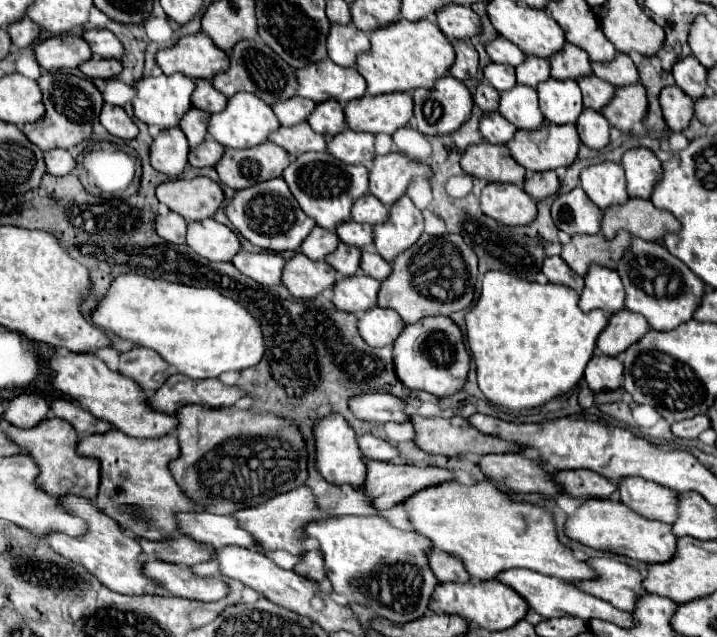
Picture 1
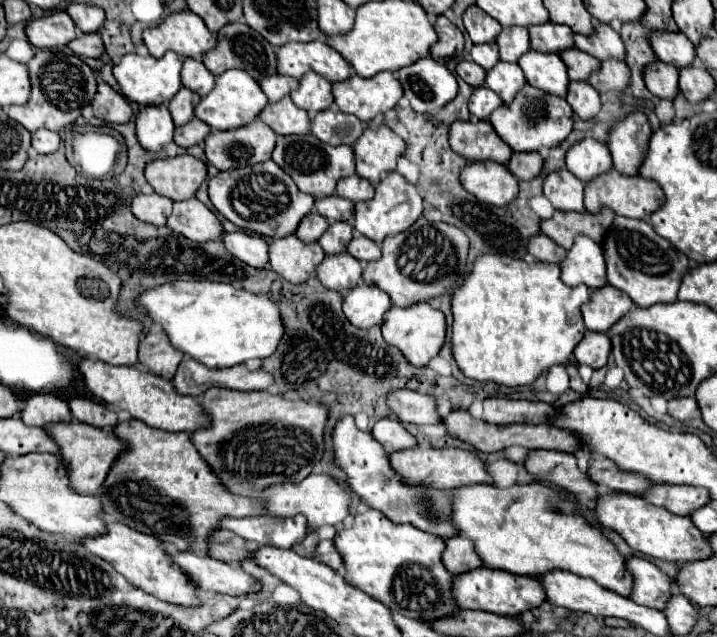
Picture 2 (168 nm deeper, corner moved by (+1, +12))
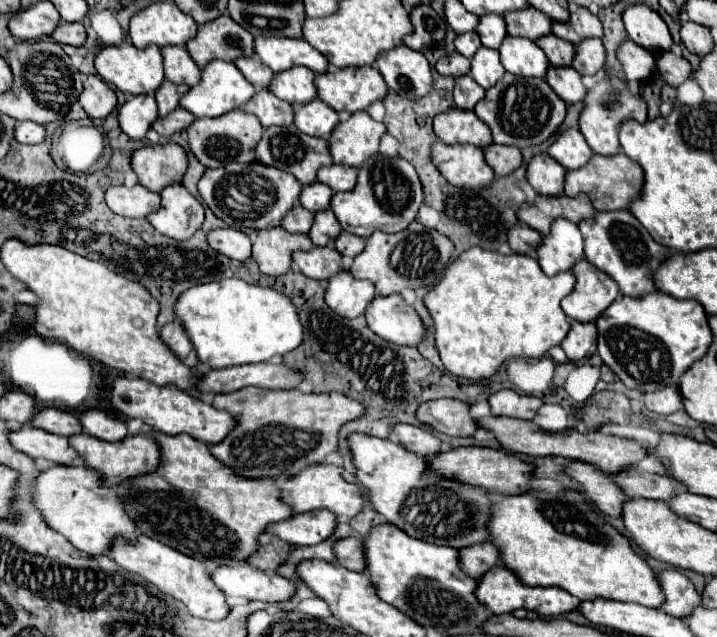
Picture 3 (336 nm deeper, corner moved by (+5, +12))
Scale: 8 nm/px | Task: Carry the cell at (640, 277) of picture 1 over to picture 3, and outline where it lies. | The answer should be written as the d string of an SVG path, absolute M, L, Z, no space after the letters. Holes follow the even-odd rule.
M628 210L598 212L594 220L582 220L578 228L584 236L586 260L608 274L612 280L616 280L624 296L640 298L658 290L654 284L654 272L664 264L664 260L668 260L670 250L652 240L648 230L644 230L636 220L636 216L632 216Z

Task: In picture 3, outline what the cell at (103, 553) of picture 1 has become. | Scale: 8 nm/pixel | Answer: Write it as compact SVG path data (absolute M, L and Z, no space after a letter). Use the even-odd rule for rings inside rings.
M138 536L136 542L116 538L106 554L116 564L120 564L120 568L142 576L146 582L160 588L160 592L172 596L174 600L180 600L188 608L188 612L192 612L192 616L208 618L208 620L222 620L230 610L224 600L224 594L212 584L212 578L202 562L192 560L190 556L184 556L148 536Z

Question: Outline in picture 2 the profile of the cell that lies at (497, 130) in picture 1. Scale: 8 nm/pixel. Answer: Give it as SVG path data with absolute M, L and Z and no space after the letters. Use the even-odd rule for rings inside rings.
M480 86L480 88L472 90L468 110L470 110L472 118L476 118L476 120L488 120L492 110L496 110L500 104L502 104L502 100L490 88Z

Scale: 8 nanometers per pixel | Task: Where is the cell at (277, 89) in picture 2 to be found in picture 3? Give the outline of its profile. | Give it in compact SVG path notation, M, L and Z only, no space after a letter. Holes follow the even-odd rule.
M238 58L236 66L244 74L244 78L256 88L268 88L268 84L274 78L274 72L268 66L264 66L260 60L254 60L254 58Z

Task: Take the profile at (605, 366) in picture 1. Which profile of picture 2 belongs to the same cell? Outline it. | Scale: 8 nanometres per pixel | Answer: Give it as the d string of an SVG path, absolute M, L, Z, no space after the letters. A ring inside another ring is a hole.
M586 330L580 344L574 348L574 356L578 364L586 364L590 368L602 368L610 356L610 340L604 332Z

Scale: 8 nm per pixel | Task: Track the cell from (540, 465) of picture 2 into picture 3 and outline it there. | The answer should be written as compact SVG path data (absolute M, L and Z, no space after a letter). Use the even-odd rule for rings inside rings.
M568 460L564 474L584 486L586 496L598 506L600 512L604 512L608 516L620 516L622 504L624 504L624 500L628 500L628 496L624 492L620 492L620 488L612 482L612 478L608 474L596 472L594 466L576 462L576 460Z

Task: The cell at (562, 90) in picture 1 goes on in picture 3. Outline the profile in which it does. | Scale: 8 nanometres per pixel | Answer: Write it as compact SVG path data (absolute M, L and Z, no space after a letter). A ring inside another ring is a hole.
M506 36L498 52L500 52L502 66L508 72L526 78L546 78L550 60L532 40Z

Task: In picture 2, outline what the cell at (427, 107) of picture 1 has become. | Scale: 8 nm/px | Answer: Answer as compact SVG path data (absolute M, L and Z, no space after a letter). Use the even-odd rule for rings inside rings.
M426 56L398 70L404 96L416 112L434 112L456 96L458 84L454 74L434 58Z

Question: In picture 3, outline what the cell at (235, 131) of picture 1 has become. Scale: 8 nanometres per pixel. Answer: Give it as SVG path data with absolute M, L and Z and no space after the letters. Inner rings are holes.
M212 60L202 70L202 80L198 86L192 86L180 100L180 106L192 112L196 118L218 118L232 110L242 108L248 100L252 100L252 94L256 94L256 88L244 80L244 76L238 72L238 68L232 62L224 60Z

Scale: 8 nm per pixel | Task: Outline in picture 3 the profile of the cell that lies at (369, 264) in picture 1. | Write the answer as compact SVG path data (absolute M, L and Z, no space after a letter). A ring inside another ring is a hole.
M342 232L338 238L336 238L336 250L342 254L342 256L358 256L362 250L364 250L364 240L360 236L354 236L354 234L348 234L348 232Z

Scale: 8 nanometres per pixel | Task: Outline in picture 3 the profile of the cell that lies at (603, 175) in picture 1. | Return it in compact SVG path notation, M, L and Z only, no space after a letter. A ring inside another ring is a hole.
M570 128L556 138L556 142L548 148L548 154L566 170L576 170L582 168L594 152L592 148L588 148L588 142L584 140L582 132L578 128Z

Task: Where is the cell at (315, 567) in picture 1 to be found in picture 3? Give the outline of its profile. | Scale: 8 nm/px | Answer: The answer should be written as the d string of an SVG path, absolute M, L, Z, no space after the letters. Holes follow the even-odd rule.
M342 538L342 540L336 540L334 546L334 556L336 556L336 562L352 572L362 572L364 570L364 554L360 552L362 550L362 542L356 540L356 538Z

